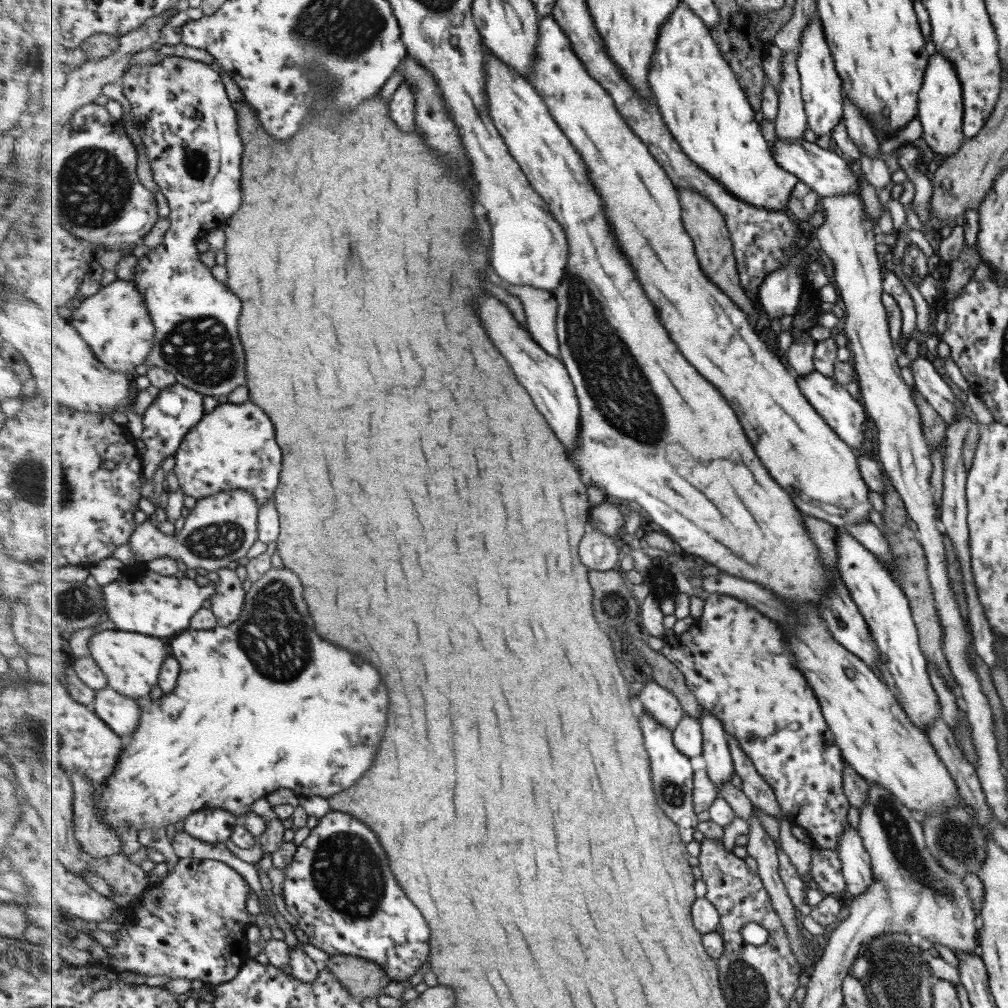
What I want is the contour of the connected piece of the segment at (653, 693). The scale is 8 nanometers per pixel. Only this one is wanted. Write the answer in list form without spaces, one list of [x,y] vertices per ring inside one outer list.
[[[656,680],[646,686],[637,702],[641,709],[648,710],[647,714],[653,715],[658,723],[672,732],[681,726],[686,717],[684,704],[674,690]]]

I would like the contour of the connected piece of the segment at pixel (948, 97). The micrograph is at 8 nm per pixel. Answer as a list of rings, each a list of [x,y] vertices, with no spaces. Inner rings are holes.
[[[940,53],[929,56],[924,81],[918,93],[918,117],[922,125],[920,142],[928,145],[942,159],[954,156],[966,140],[962,132],[964,118],[962,85],[954,65]]]

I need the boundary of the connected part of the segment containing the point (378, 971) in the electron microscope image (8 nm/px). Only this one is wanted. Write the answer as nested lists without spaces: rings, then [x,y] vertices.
[[[334,955],[330,958],[329,962],[325,961],[321,964],[321,969],[332,970],[332,973],[334,973],[353,993],[354,997],[358,998],[361,1002],[364,1002],[368,997],[374,998],[384,995],[386,986],[392,982],[392,977],[390,977],[390,973],[384,969],[384,965],[380,965],[378,961],[372,961],[356,955]]]

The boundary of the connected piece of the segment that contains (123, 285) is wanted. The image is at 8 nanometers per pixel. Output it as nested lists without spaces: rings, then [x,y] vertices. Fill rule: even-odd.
[[[118,279],[95,295],[80,299],[70,309],[70,315],[74,327],[81,331],[82,337],[93,346],[94,353],[110,369],[122,371],[134,378],[138,365],[146,363],[154,350],[156,324],[146,303],[145,294],[139,290],[136,281]]]

